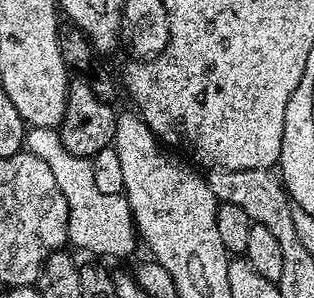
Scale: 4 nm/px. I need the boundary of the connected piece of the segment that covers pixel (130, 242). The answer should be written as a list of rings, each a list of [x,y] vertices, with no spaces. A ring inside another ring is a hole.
[[[30,127],[26,133],[25,150],[30,154],[40,157],[48,169],[52,169],[52,177],[56,177],[56,185],[64,197],[64,201],[70,210],[68,217],[68,239],[71,244],[75,243],[82,251],[87,251],[87,256],[102,257],[98,255],[115,255],[122,259],[134,251],[134,239],[136,243],[136,228],[134,226],[134,214],[130,211],[128,201],[122,195],[109,195],[100,193],[96,189],[96,180],[92,177],[92,165],[89,158],[74,156],[65,148],[59,132],[52,127]]]

